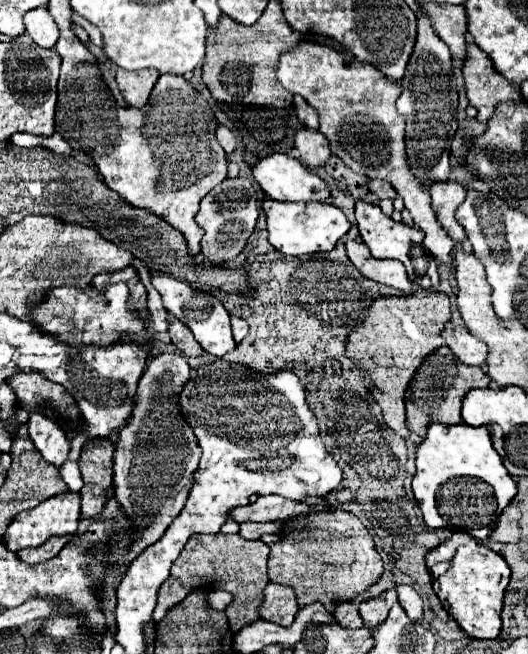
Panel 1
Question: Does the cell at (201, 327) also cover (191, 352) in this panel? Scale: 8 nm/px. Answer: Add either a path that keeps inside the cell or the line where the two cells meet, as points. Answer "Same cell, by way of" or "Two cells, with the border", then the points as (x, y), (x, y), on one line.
Two cells, with the border (176, 319), (181, 320), (190, 328), (196, 342), (202, 347), (203, 352)

